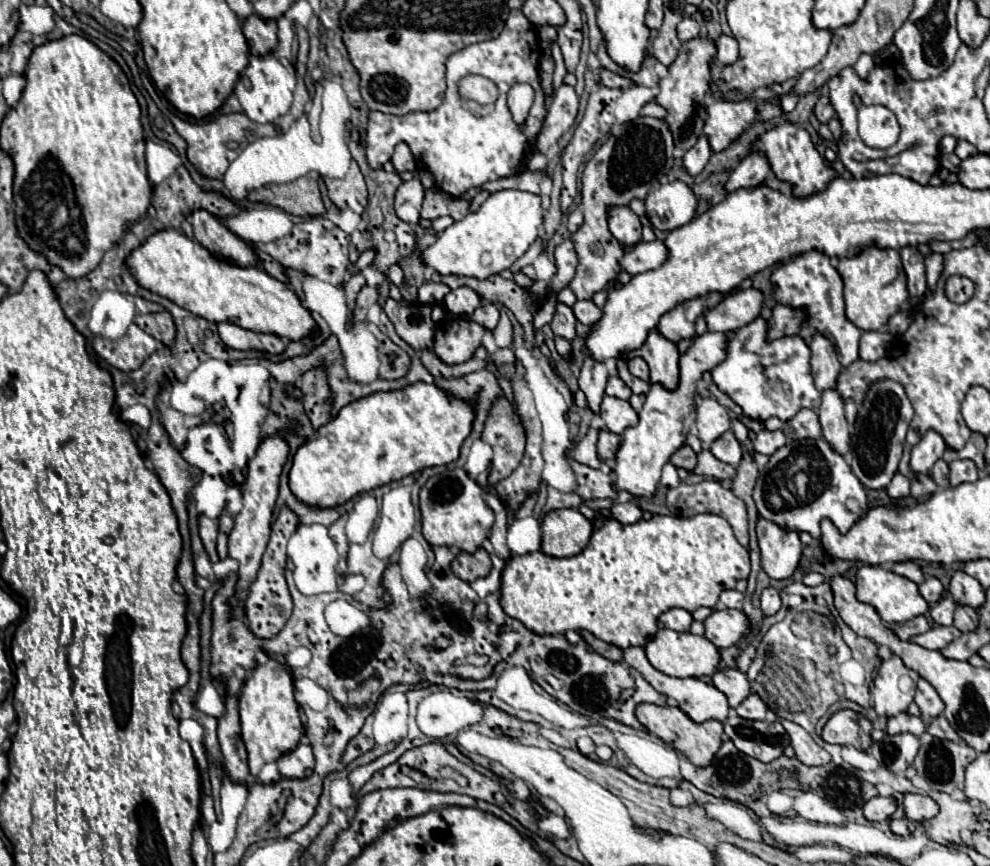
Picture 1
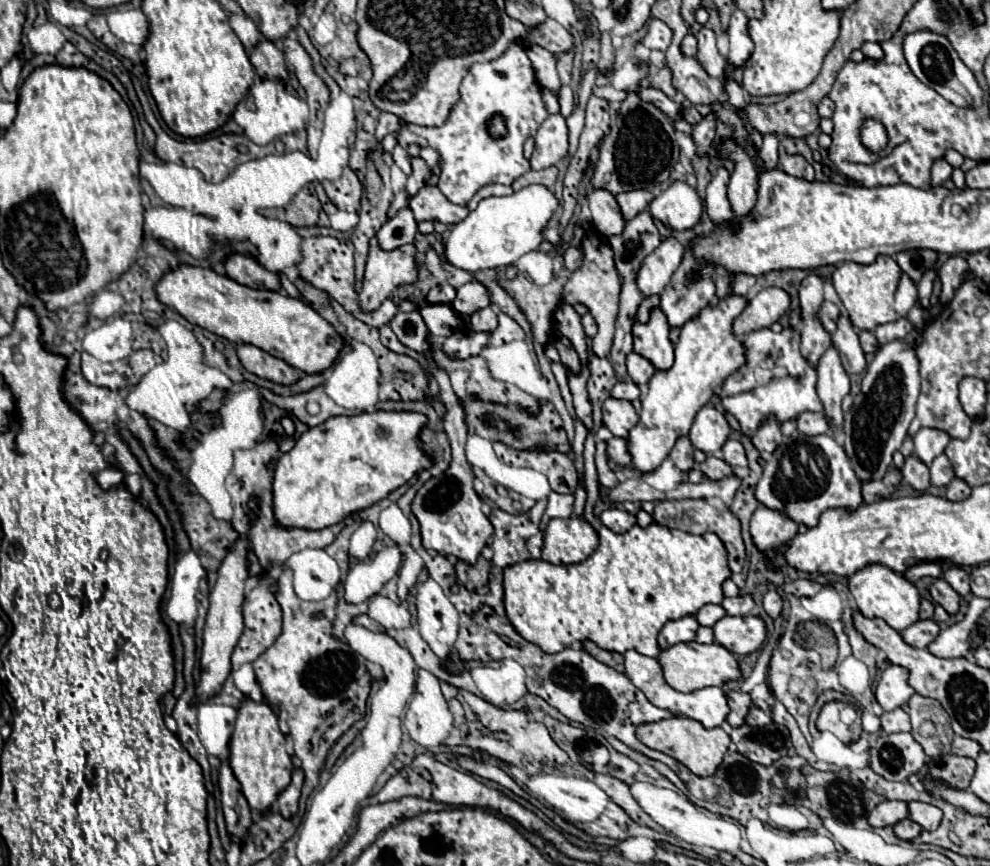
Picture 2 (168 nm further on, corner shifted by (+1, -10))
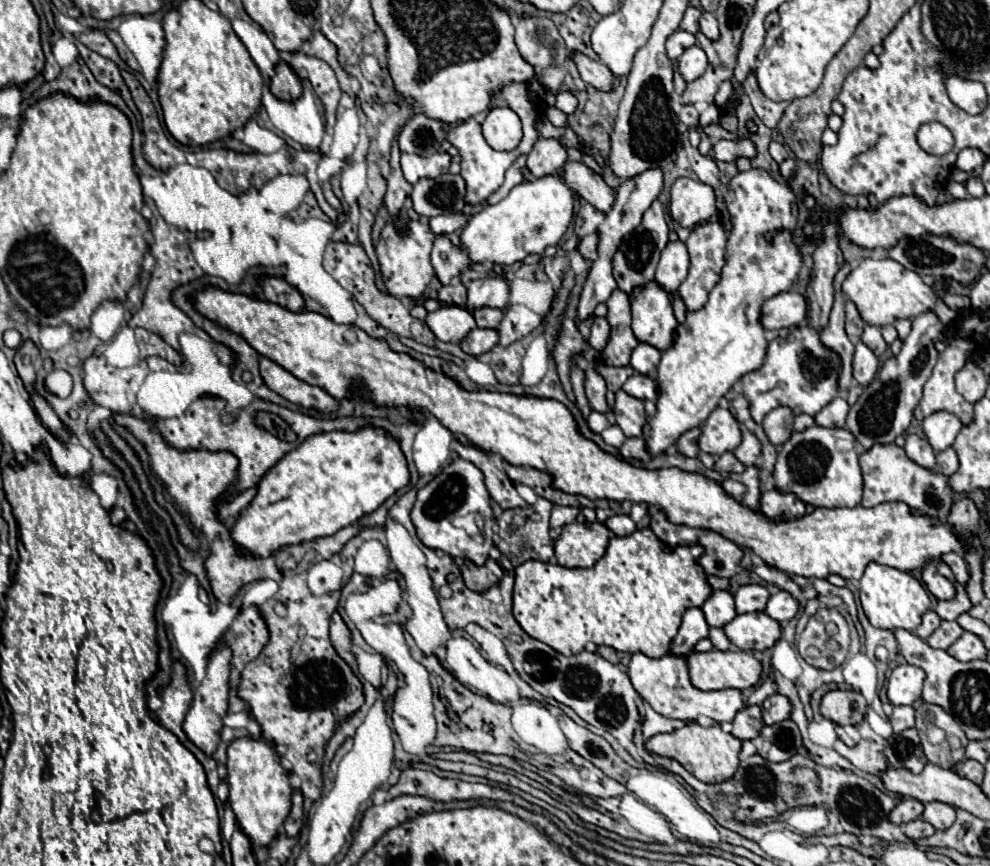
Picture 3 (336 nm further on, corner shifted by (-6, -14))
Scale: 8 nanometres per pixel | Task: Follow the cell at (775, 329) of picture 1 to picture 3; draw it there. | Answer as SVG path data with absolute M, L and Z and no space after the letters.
M846 300L844 306L846 306L846 334L848 334L852 340L858 340L860 334L862 334L862 328L864 328L866 324L864 324L864 320L860 318L856 306L854 306L850 300Z

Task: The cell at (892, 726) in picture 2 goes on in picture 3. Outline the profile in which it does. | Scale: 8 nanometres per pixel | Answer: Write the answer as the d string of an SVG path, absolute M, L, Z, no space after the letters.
M896 706L890 716L890 724L896 734L906 728L912 728L914 726L914 708L912 706Z

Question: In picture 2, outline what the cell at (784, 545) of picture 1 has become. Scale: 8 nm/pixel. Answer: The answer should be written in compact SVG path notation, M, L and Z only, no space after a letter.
M759 506L751 518L751 536L753 542L765 556L771 560L777 550L783 550L787 542L797 534L797 524L791 518L785 518L781 510L769 510Z

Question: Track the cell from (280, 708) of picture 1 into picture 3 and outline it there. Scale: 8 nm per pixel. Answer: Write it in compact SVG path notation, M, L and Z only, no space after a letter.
M242 736L236 738L228 746L228 798L232 804L232 810L236 814L236 820L240 822L242 830L248 834L254 850L260 846L266 846L274 840L278 834L278 828L286 820L290 808L292 808L292 786L288 780L288 772L282 768L280 758L274 750L274 746L264 738L252 738Z

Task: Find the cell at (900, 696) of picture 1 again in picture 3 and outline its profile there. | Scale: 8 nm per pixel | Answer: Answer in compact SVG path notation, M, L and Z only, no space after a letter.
M900 664L898 668L894 668L888 680L888 700L894 706L914 704L920 698L922 682L924 682L924 670L910 664Z

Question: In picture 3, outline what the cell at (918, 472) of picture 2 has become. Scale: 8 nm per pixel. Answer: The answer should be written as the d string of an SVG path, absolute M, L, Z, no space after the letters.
M910 434L910 436L906 438L904 450L906 450L906 456L908 456L912 462L916 462L916 464L920 464L922 468L934 472L934 468L936 468L936 454L934 454L932 446L926 442L926 438L918 438L918 436Z

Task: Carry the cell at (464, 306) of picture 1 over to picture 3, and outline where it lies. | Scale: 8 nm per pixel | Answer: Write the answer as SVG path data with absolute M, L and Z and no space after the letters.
M482 278L474 280L468 286L466 308L470 312L480 310L484 306L504 310L506 302L508 302L508 284L502 278Z

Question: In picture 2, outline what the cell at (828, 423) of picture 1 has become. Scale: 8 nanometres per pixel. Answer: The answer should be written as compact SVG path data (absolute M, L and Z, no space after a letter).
M833 344L819 358L817 374L819 374L817 394L825 406L823 410L831 418L831 428L841 428L841 422L843 422L841 400L843 400L843 396L849 394L849 376L843 370L841 358Z

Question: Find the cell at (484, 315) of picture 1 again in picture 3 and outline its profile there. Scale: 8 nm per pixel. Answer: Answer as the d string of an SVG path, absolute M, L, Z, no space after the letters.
M480 308L480 310L474 310L472 314L476 318L478 328L498 328L500 318L504 316L502 310L496 310L496 308Z

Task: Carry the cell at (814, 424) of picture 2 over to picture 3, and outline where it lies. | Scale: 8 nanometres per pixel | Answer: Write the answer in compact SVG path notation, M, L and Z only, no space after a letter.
M834 398L824 410L814 416L814 422L824 428L844 428L848 416L848 402L844 398Z

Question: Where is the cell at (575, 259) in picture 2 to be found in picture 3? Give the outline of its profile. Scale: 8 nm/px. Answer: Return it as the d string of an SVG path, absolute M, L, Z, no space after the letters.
M596 234L584 236L584 238L580 240L580 244L578 244L578 250L580 250L580 254L582 254L586 260L594 262L594 260L598 258L598 254L596 254Z

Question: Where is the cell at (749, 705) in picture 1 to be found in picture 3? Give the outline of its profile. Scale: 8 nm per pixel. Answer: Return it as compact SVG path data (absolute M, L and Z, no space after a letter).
M774 694L770 698L764 700L762 704L762 718L764 718L764 724L772 726L776 722L782 722L786 718L790 718L790 702L788 698L784 698L782 694Z

